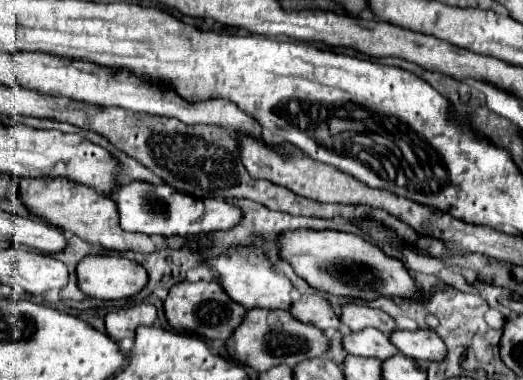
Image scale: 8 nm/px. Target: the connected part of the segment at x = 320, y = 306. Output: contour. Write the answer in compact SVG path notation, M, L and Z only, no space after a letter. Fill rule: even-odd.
M305 294L305 296L301 296L301 300L297 300L291 306L291 314L297 320L303 320L305 324L313 324L313 326L317 326L321 330L327 330L327 328L337 330L341 326L339 316L333 312L331 304L321 294L313 294L313 296Z

